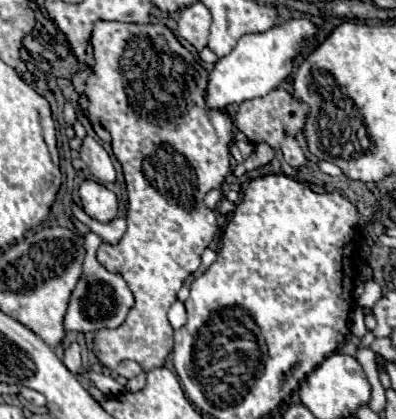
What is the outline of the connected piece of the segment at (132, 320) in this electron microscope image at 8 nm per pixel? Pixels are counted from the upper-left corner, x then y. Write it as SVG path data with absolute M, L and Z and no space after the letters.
M97 22L95 30L93 30L93 52L95 52L95 68L93 74L87 78L85 84L85 96L89 100L89 120L91 122L101 122L109 132L111 132L111 146L113 146L113 154L115 158L121 162L123 166L123 174L125 174L125 184L127 184L127 196L129 196L129 206L127 206L127 232L123 234L123 238L119 240L119 244L101 244L97 250L97 260L101 266L105 266L109 272L121 274L123 280L127 282L129 290L135 296L135 304L131 306L131 312L127 314L127 320L119 326L119 328L101 328L95 332L93 338L93 354L97 358L97 362L109 370L115 370L119 366L119 362L123 360L133 360L137 362L145 372L153 370L153 368L163 368L167 356L173 352L173 328L167 320L167 310L169 306L177 300L177 292L181 288L181 284L199 268L201 264L201 254L203 250L211 244L211 240L217 234L217 212L205 206L205 194L213 188L219 188L225 180L225 176L229 174L231 168L231 154L229 154L229 144L233 140L233 132L231 132L231 118L225 112L217 112L217 110L205 110L205 86L207 86L207 72L201 68L199 62L195 62L195 58L179 44L179 40L173 36L171 30L167 30L165 26L155 26L155 24L123 24L123 22Z

